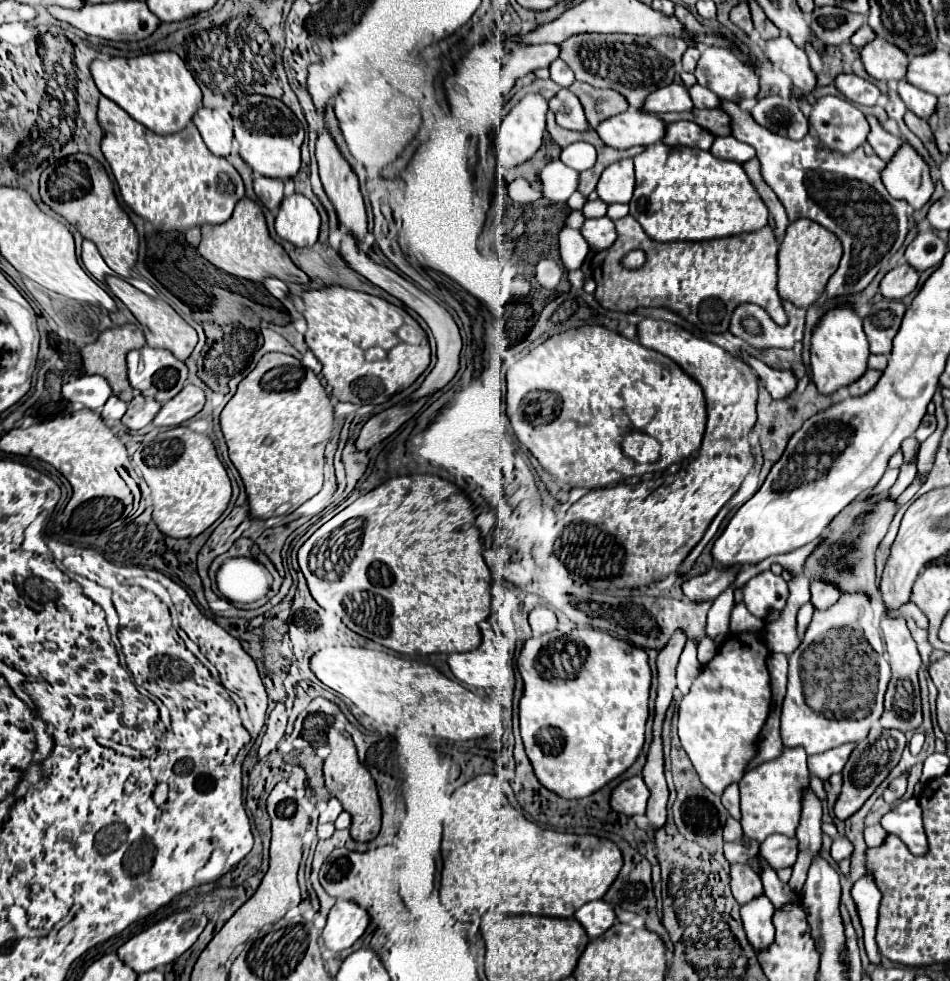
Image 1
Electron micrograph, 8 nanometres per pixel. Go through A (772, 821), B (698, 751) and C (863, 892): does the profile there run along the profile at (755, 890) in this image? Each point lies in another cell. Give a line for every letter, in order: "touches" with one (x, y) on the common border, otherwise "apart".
A: apart
B: apart
C: apart

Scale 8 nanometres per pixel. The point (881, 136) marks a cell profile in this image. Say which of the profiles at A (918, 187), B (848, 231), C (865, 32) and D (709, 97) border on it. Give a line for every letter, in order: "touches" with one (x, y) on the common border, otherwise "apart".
A: touches (895, 153)
B: touches (880, 158)
C: apart
D: apart

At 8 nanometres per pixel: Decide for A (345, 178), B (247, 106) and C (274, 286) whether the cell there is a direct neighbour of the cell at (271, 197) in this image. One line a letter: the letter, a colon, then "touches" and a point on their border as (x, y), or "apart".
A: apart
B: touches (269, 176)
C: apart

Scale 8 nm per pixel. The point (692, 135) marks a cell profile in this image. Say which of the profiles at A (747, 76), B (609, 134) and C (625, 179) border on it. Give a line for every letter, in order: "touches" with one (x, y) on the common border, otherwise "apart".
A: apart
B: touches (664, 133)
C: apart

